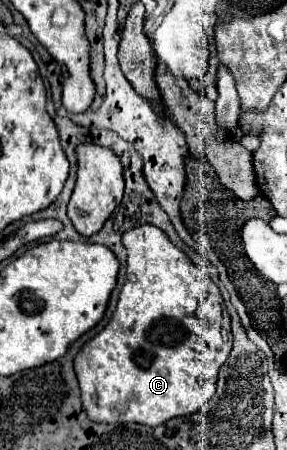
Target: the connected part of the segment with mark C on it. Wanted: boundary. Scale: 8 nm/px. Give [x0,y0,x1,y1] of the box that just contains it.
[74,225,232,427]

